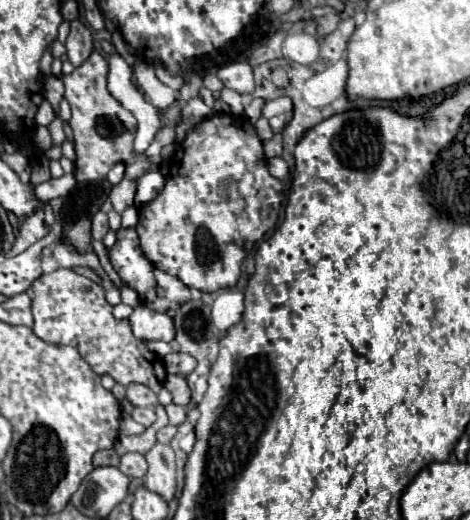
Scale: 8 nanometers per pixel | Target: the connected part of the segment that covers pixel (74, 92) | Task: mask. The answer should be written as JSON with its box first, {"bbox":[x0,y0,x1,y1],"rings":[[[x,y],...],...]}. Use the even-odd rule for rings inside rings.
{"bbox":[63,52,151,182],"rings":[[[93,52],[79,68],[71,74],[63,76],[65,84],[65,100],[71,106],[69,126],[73,130],[73,146],[75,146],[75,178],[77,182],[89,180],[105,180],[107,172],[113,164],[125,164],[125,174],[135,174],[135,178],[147,174],[151,170],[151,162],[145,154],[137,154],[133,150],[133,138],[137,130],[137,120],[129,110],[125,110],[115,98],[111,98],[105,82],[107,82],[107,60]]]}

